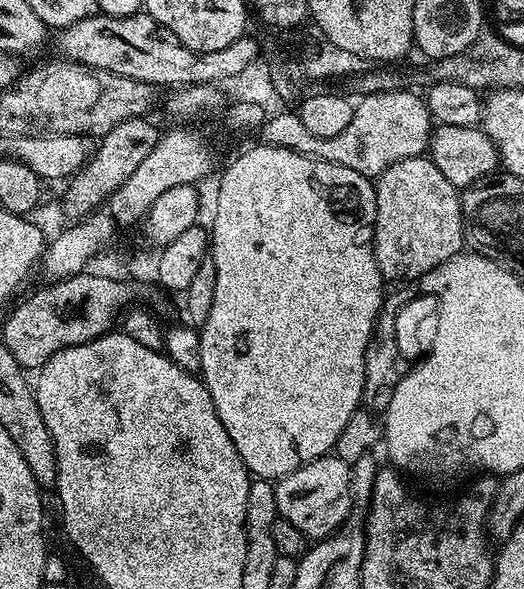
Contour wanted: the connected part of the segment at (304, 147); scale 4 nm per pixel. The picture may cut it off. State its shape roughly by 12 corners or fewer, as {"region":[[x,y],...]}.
{"region":[[415,90],[363,96],[350,125],[314,137],[288,109],[265,144],[379,177],[429,150]]}

